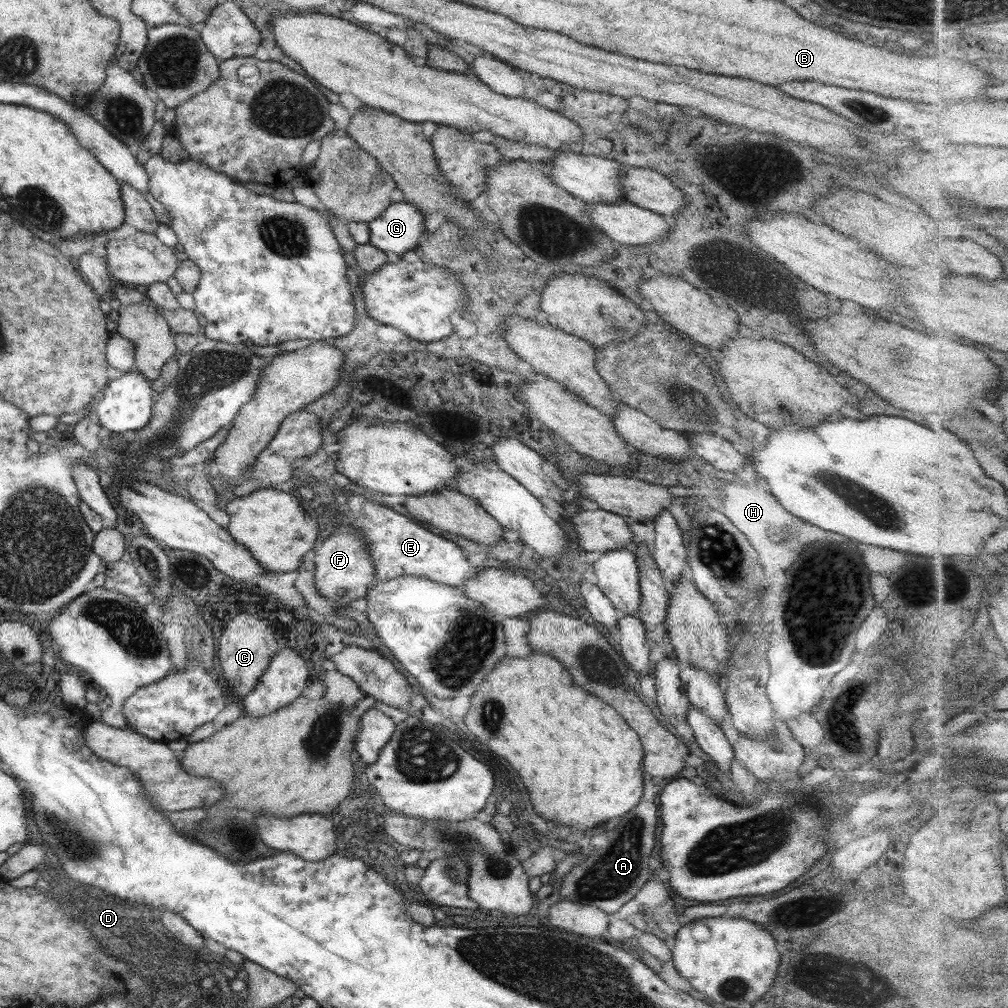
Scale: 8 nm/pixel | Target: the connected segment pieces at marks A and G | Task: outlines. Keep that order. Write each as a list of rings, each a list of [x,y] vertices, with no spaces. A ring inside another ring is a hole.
[[[642,771],[642,795],[640,801],[633,807],[623,818],[619,819],[619,823],[615,830],[611,827],[606,829],[605,836],[607,838],[607,846],[594,848],[593,852],[587,853],[586,860],[574,866],[569,873],[562,877],[560,897],[571,902],[577,902],[581,906],[591,906],[605,911],[606,913],[617,912],[617,909],[625,904],[637,894],[637,891],[647,882],[649,876],[649,866],[647,866],[647,858],[651,854],[653,848],[653,832],[657,826],[657,804],[653,800],[657,800],[659,792],[663,790],[665,782],[661,778],[651,778],[650,774]]]
[[[403,201],[391,203],[375,220],[367,223],[369,240],[368,244],[381,252],[392,252],[401,256],[408,250],[418,246],[417,240],[424,233],[424,215],[415,207]]]

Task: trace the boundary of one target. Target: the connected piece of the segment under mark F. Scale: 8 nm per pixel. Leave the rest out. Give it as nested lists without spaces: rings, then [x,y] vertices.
[[[347,526],[332,531],[332,534],[318,542],[314,552],[313,584],[316,593],[336,606],[347,606],[357,598],[365,597],[366,590],[374,580],[374,570],[370,563],[364,540]]]

